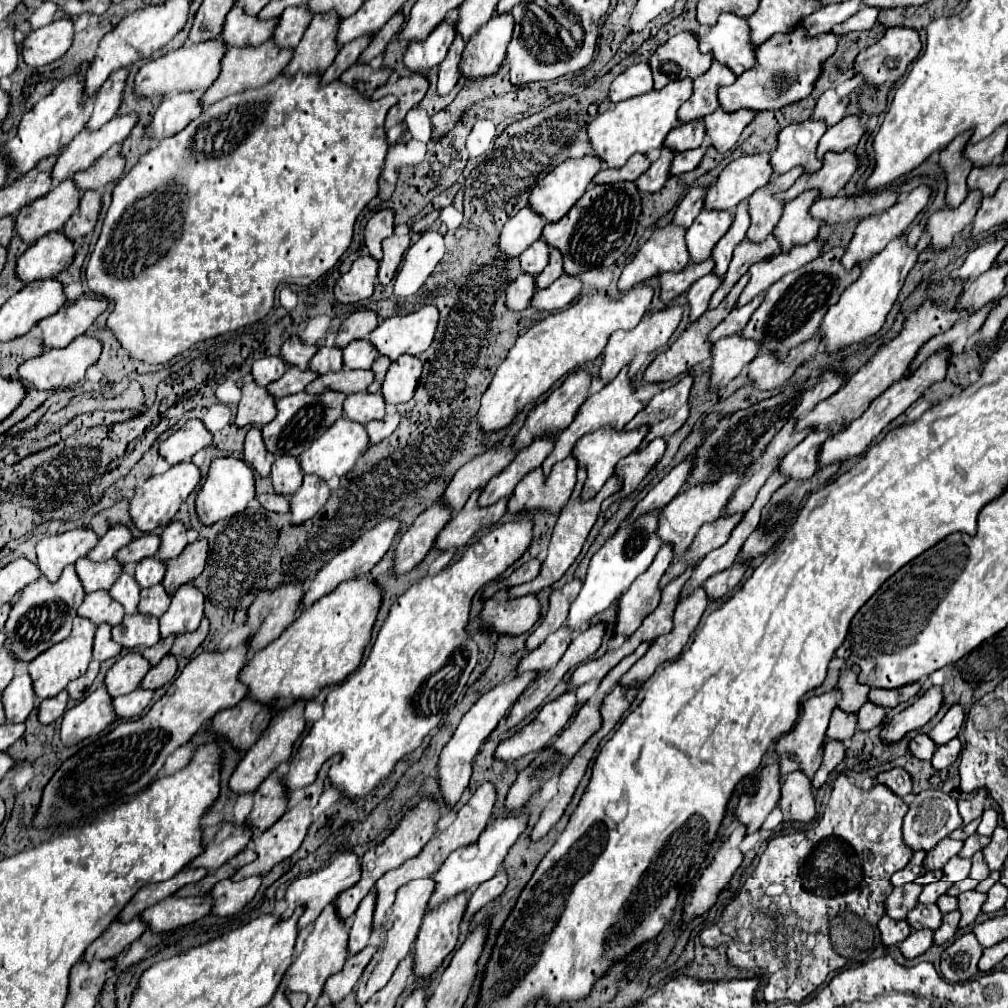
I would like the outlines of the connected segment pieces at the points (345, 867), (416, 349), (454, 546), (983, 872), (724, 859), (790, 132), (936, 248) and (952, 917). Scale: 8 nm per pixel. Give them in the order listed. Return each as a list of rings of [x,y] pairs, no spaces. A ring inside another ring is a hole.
[[[351,852],[339,854],[327,868],[317,870],[317,872],[313,872],[313,874],[309,874],[309,876],[299,878],[299,880],[295,880],[293,884],[289,884],[289,888],[287,888],[287,892],[285,892],[287,910],[281,914],[281,918],[289,918],[295,908],[303,906],[303,914],[301,914],[301,918],[299,918],[297,924],[299,924],[299,928],[307,926],[307,924],[313,922],[313,920],[323,912],[323,908],[329,906],[343,890],[351,888],[351,886],[359,880],[359,874],[361,874],[361,872],[359,872],[359,860],[357,860],[357,856],[351,854]],[[315,912],[317,912],[317,916],[315,916]]]
[[[423,306],[417,312],[383,320],[369,334],[369,340],[375,344],[379,354],[389,356],[391,360],[397,360],[401,354],[419,356],[431,346],[437,324],[439,310],[435,306]]]
[[[481,490],[473,492],[473,498],[467,500],[467,504],[461,508],[461,512],[457,512],[457,516],[453,516],[447,526],[439,532],[437,540],[435,540],[435,548],[441,552],[447,550],[463,550],[471,538],[489,526],[495,526],[501,516],[505,514],[507,508],[507,498],[503,498],[501,502],[487,506],[487,508],[479,508],[477,506],[477,496]]]
[[[977,852],[977,854],[973,854],[973,858],[971,858],[971,862],[973,862],[973,868],[971,868],[971,878],[975,878],[975,880],[985,880],[987,876],[989,876],[989,866],[987,866],[987,862],[985,862],[985,858],[983,858],[983,852]]]
[[[737,828],[729,834],[729,838],[717,852],[711,866],[701,874],[701,880],[697,882],[691,894],[691,900],[685,904],[683,920],[697,914],[705,914],[715,904],[721,890],[731,882],[733,874],[743,862],[743,852],[739,850],[739,844],[743,842],[745,834],[747,830],[737,830]]]
[[[817,120],[789,124],[783,128],[779,132],[779,144],[769,158],[773,172],[785,174],[795,166],[803,166],[803,174],[817,172],[817,168],[821,168],[821,160],[815,158],[815,148],[825,130],[827,126]]]
[[[969,192],[969,196],[957,210],[943,208],[927,220],[927,234],[931,234],[929,248],[933,252],[943,252],[945,248],[949,248],[955,234],[961,234],[971,224],[981,198],[981,192]]]
[[[959,910],[945,914],[941,928],[935,932],[935,944],[947,944],[949,940],[953,940],[955,934],[957,934],[957,928],[959,928],[959,920],[961,920]]]

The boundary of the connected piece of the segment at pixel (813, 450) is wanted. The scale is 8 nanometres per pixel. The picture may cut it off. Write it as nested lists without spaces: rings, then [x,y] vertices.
[[[811,432],[781,460],[779,472],[787,480],[799,480],[799,482],[809,480],[809,476],[813,476],[813,472],[817,470],[817,452],[827,438],[829,438],[827,432]]]

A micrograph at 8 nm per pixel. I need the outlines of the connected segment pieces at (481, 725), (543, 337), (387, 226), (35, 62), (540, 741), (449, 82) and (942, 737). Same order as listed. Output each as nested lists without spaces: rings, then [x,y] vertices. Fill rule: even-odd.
[[[521,674],[505,684],[499,684],[495,686],[493,690],[489,690],[487,694],[483,694],[475,704],[473,708],[461,718],[453,738],[447,742],[447,746],[443,748],[441,756],[439,756],[439,772],[437,772],[437,782],[439,782],[439,790],[441,790],[441,796],[443,796],[443,802],[445,806],[453,808],[457,804],[457,800],[461,798],[463,790],[467,788],[469,784],[469,778],[471,778],[471,762],[475,758],[475,754],[479,752],[481,748],[481,740],[485,740],[491,730],[497,726],[497,722],[509,712],[509,708],[515,704],[515,700],[523,694],[523,690],[527,688],[527,684],[535,678],[535,674]]]
[[[637,286],[625,292],[621,300],[591,294],[579,298],[569,308],[553,312],[541,322],[533,324],[523,336],[517,338],[515,346],[497,368],[489,388],[481,398],[481,406],[477,412],[477,424],[481,432],[499,432],[509,428],[511,422],[541,394],[545,394],[559,378],[577,370],[585,362],[599,358],[609,336],[615,330],[631,330],[641,322],[651,304],[651,298],[653,290],[649,286]]]
[[[379,210],[365,226],[365,246],[375,260],[381,260],[383,256],[381,242],[393,234],[393,220],[395,220],[393,210]]]
[[[61,18],[39,30],[33,30],[23,40],[23,60],[29,66],[45,66],[69,50],[73,42],[73,20]]]
[[[565,692],[561,694],[557,700],[545,704],[537,718],[531,720],[529,724],[525,724],[523,728],[519,728],[511,738],[499,742],[497,750],[495,750],[495,760],[503,760],[503,762],[515,762],[517,758],[523,758],[531,752],[541,750],[551,738],[555,738],[565,724],[569,722],[573,708],[575,708],[577,700],[573,692]]]
[[[455,38],[447,58],[439,64],[439,82],[437,82],[437,94],[449,94],[453,90],[453,86],[457,84],[459,76],[457,76],[457,64],[461,58],[461,52],[465,48],[465,42],[461,38]]]
[[[953,704],[953,706],[947,710],[947,714],[941,718],[941,722],[929,732],[929,736],[935,740],[937,746],[947,744],[949,740],[953,740],[953,738],[959,734],[963,722],[965,722],[963,706],[961,706],[961,704]]]

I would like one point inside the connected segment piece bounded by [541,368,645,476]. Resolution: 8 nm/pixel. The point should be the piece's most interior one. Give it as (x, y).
(615, 405)

